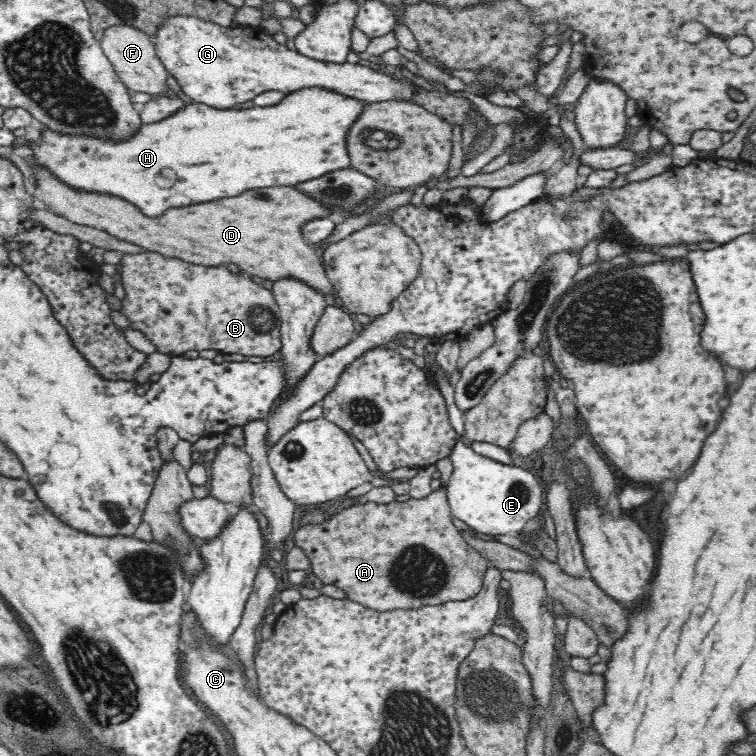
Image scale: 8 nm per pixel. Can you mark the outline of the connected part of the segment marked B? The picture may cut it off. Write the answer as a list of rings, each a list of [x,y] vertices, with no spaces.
[[[145,251],[124,254],[118,265],[117,278],[126,292],[119,310],[130,320],[130,326],[148,338],[160,353],[179,355],[188,350],[212,349],[221,353],[245,356],[270,356],[281,347],[281,310],[274,295],[254,278],[231,272],[226,265],[190,265],[178,258]]]

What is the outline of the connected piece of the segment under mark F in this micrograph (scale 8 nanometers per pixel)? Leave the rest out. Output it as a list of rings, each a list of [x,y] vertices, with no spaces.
[[[114,26],[111,27],[100,42],[100,47],[104,55],[110,60],[119,79],[127,86],[127,89],[133,94],[137,92],[144,92],[150,96],[161,96],[162,98],[171,98],[172,100],[179,100],[180,92],[174,92],[168,86],[168,71],[164,66],[162,59],[155,51],[153,41],[132,27],[128,26]]]

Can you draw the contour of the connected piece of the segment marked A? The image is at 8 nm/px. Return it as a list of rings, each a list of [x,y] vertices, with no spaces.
[[[441,486],[424,500],[410,499],[389,504],[366,502],[341,508],[325,521],[304,524],[296,529],[293,540],[310,557],[312,576],[316,581],[338,585],[348,593],[348,599],[364,603],[374,610],[420,608],[446,601],[465,601],[481,591],[485,572],[491,564],[468,544],[462,530],[454,526],[452,515],[446,487]]]

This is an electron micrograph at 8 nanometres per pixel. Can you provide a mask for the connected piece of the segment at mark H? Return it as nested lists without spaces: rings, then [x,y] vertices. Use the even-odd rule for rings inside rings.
[[[311,88],[290,93],[276,106],[254,106],[244,110],[220,110],[202,103],[185,103],[158,122],[142,123],[130,138],[112,140],[92,134],[62,134],[48,127],[39,130],[36,142],[28,142],[30,167],[48,170],[58,182],[76,192],[108,194],[134,204],[148,218],[160,218],[170,208],[184,208],[218,198],[240,196],[242,192],[268,186],[298,186],[326,172],[350,167],[345,136],[361,111],[362,102]]]

